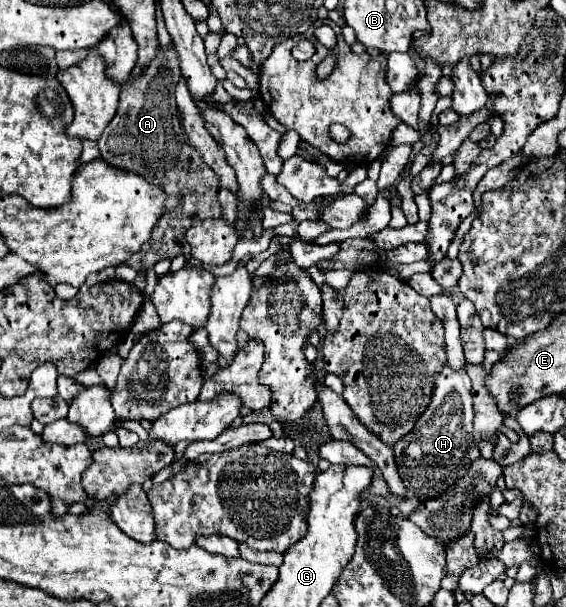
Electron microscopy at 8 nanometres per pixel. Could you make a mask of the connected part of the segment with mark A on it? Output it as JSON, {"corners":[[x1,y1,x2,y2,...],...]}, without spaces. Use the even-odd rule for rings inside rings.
{"corners":[[174,42,168,48,158,46,156,56,146,66,146,74,152,80,142,80,140,74,138,78,122,86,116,118,108,124,108,128,102,132,102,138,98,140,102,158,108,164,140,172,142,176,148,176,148,180,152,180,154,184,164,184,164,190,168,192,168,204,164,206,166,214,154,230,154,238,148,244,148,252,140,252,128,260,128,264,138,270,144,270,162,258,174,258,184,252,182,246,188,246,184,242,184,222,194,224,220,216,220,206,216,200,216,192,220,190,218,176,212,172,210,166,204,164,202,156,186,144,186,136,180,124,174,88,182,80,182,72],[158,236,162,236,162,248,156,248]]}

